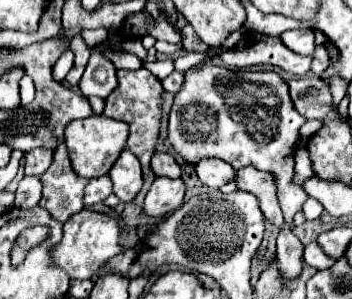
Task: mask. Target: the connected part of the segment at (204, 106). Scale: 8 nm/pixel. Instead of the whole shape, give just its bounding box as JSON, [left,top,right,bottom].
[169,63,307,223]

